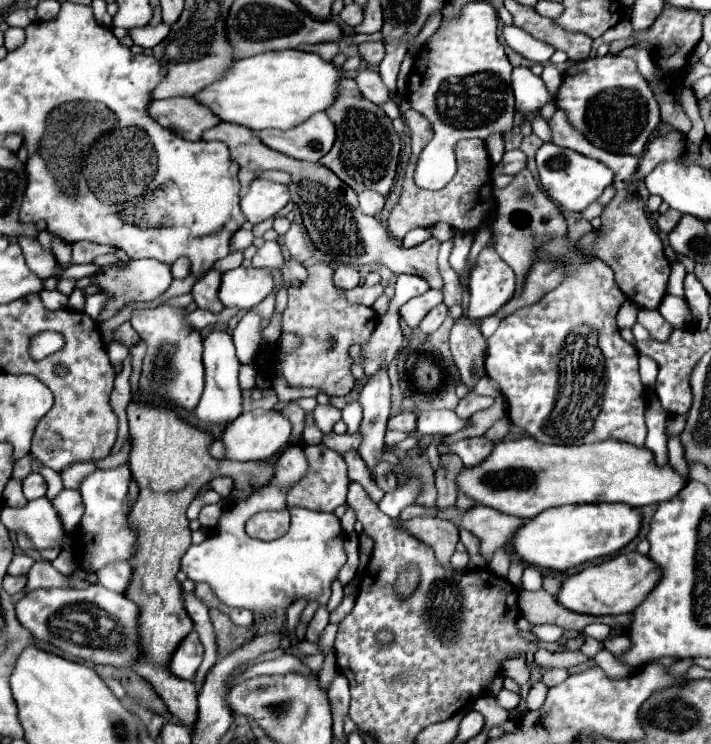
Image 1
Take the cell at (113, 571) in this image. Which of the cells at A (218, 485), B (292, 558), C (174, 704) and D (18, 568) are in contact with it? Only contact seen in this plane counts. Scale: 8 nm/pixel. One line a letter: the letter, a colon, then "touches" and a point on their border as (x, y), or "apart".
A: apart
B: apart
C: touches (131, 577)
D: apart

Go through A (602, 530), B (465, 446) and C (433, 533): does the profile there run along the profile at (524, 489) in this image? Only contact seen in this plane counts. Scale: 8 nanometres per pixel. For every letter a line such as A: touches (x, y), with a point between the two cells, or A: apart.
A: touches (585, 503)
B: touches (483, 461)
C: apart

